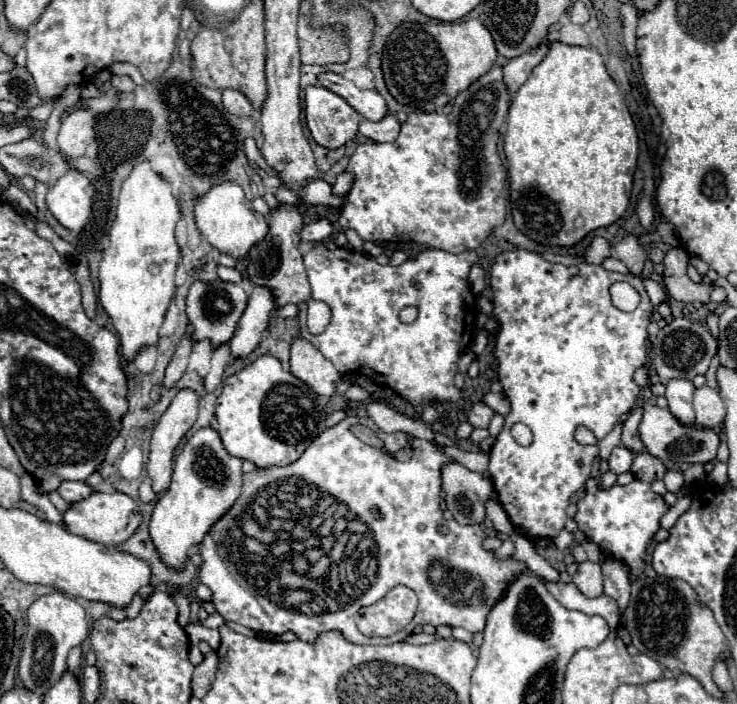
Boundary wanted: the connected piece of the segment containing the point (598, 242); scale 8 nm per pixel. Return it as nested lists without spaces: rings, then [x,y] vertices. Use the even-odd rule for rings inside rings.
[[[595,236],[589,248],[583,252],[583,258],[587,264],[603,264],[603,260],[609,256],[611,256],[611,244],[601,236]]]

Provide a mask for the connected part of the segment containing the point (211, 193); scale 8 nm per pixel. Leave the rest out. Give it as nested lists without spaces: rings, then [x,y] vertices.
[[[233,180],[215,184],[205,194],[197,196],[195,206],[193,206],[193,216],[195,216],[195,224],[197,224],[197,230],[201,232],[201,236],[205,236],[207,242],[211,246],[215,246],[219,252],[229,254],[233,258],[245,258],[249,248],[255,242],[263,240],[269,230],[265,216],[251,210],[249,202],[245,200],[243,188]]]

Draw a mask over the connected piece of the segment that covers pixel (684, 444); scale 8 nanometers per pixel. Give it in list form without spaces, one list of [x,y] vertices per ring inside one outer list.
[[[643,402],[643,420],[639,424],[639,436],[645,446],[645,450],[659,458],[661,462],[675,462],[675,464],[705,464],[711,462],[717,456],[717,446],[719,446],[719,436],[715,430],[709,428],[697,428],[697,426],[681,426],[677,418],[667,410],[659,408],[655,404]]]

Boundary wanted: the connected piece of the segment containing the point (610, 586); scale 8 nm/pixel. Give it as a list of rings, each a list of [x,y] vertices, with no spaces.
[[[609,558],[603,562],[603,578],[605,578],[605,590],[603,592],[617,602],[619,612],[621,612],[621,620],[623,620],[623,612],[625,612],[627,602],[629,602],[629,586],[631,586],[627,572],[623,570],[619,560]]]

